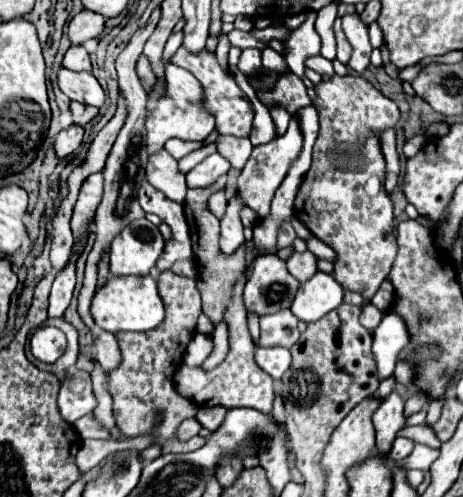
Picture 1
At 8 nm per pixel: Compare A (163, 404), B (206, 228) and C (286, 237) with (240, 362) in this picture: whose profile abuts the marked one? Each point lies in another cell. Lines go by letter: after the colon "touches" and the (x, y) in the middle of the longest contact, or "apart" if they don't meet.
A: touches (176, 389)
B: touches (230, 295)
C: touches (241, 297)

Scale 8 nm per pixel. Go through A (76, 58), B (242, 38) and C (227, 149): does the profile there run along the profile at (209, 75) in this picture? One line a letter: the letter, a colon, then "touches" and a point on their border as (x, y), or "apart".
A: apart
B: apart
C: touches (234, 135)

